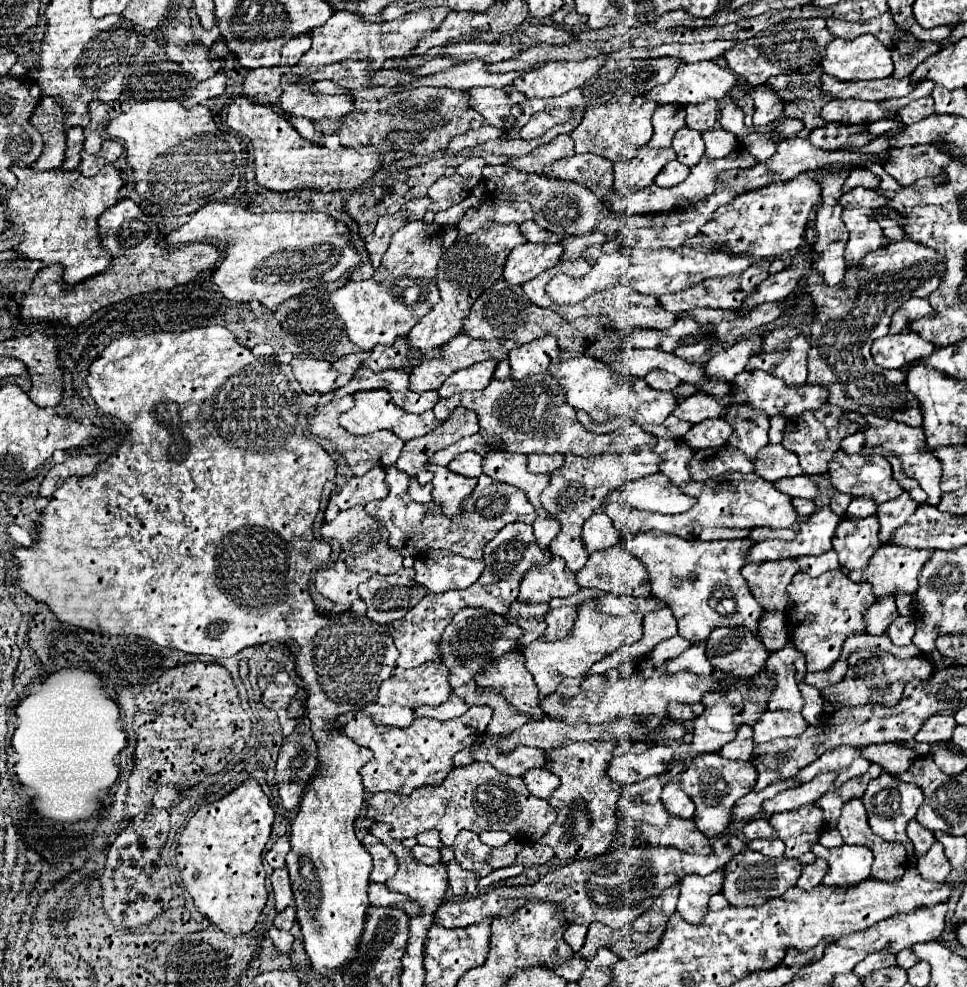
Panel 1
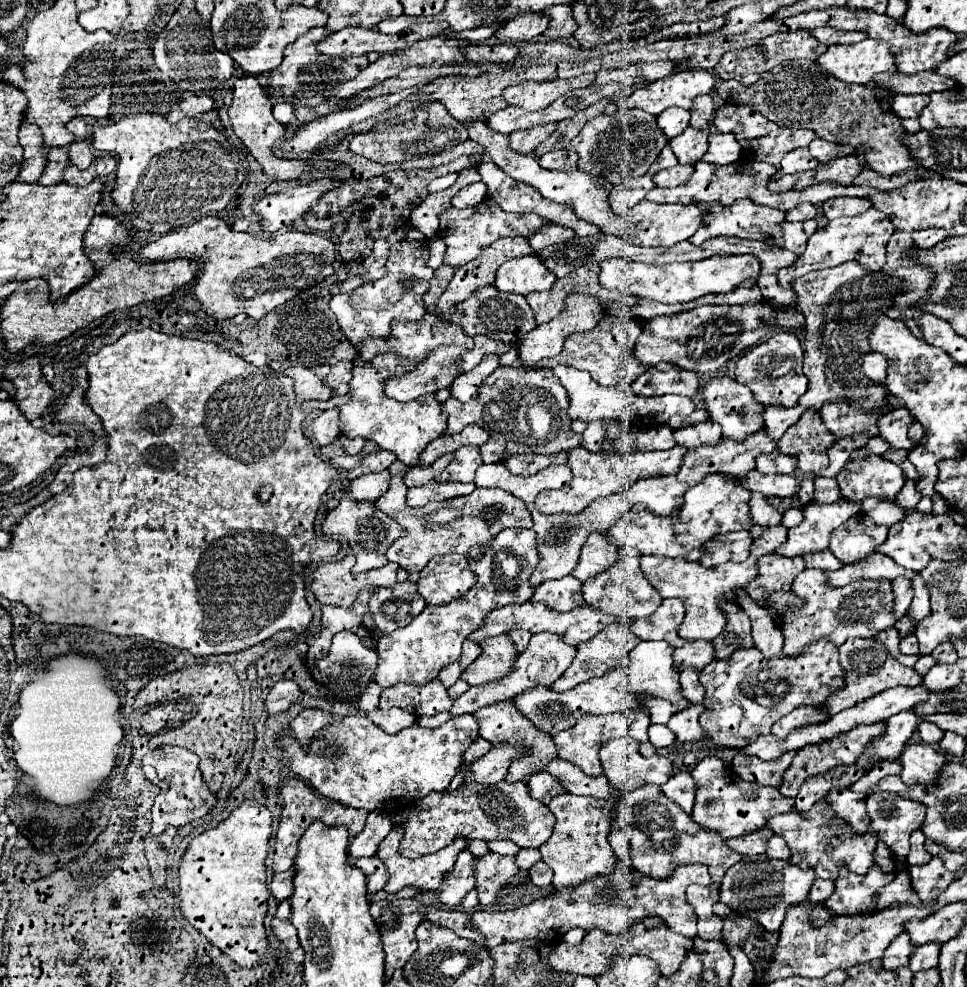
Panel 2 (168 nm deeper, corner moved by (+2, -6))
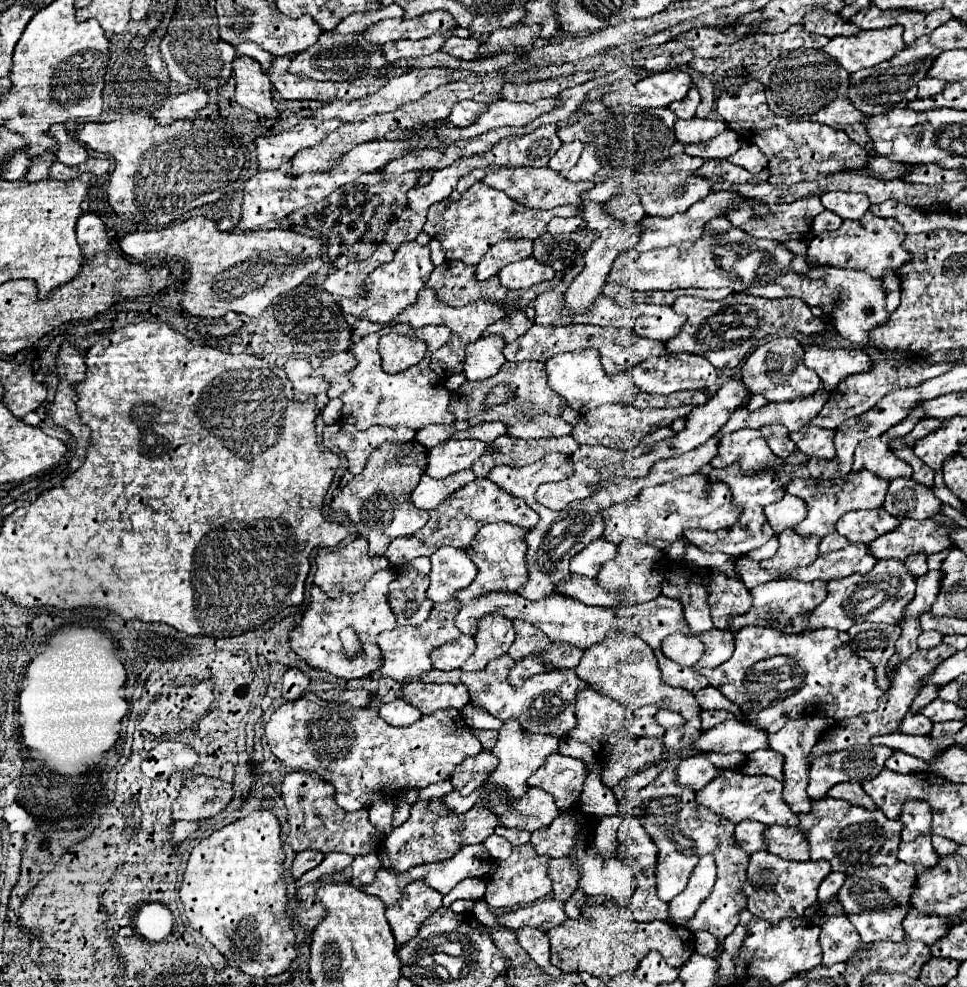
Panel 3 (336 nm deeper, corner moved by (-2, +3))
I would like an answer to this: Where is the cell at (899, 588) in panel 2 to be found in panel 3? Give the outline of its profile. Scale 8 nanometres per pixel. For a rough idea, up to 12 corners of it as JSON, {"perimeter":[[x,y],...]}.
{"perimeter":[[917,553],[907,557],[907,569],[921,577],[927,573],[927,555]]}

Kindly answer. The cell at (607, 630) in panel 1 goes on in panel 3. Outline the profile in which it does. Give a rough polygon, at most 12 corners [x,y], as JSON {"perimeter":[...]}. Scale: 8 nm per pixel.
{"perimeter":[[629,633],[583,653],[575,673],[629,711],[681,713],[667,751],[699,737],[695,695],[663,685],[655,655]]}

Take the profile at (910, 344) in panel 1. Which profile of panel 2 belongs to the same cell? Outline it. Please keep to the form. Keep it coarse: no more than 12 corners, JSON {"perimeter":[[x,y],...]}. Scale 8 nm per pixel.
{"perimeter":[[869,352],[863,358],[867,378],[885,382],[889,360],[885,354]]}

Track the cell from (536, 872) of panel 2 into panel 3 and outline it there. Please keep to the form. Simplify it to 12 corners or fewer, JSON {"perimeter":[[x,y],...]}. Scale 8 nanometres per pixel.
{"perimeter":[[551,859],[553,897],[567,901],[577,891],[579,871],[571,859]]}

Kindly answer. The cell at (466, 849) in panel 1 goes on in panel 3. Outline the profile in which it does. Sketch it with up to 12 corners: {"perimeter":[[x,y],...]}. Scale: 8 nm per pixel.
{"perimeter":[[531,843],[493,861],[483,901],[495,909],[551,895],[547,855]]}

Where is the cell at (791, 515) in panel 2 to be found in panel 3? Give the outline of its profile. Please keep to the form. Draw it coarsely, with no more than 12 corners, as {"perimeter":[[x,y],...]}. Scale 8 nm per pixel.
{"perimeter":[[787,493],[767,505],[773,531],[795,527],[807,515],[803,499]]}

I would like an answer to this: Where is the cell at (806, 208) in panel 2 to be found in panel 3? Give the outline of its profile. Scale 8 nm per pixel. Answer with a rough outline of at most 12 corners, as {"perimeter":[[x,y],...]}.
{"perimeter":[[819,197],[769,205],[747,203],[727,211],[733,227],[775,241],[805,239],[823,211]]}

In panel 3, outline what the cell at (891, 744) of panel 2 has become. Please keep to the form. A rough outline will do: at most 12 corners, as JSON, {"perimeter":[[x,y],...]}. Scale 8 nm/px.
{"perimeter":[[925,685],[913,701],[911,711],[917,713],[937,699],[939,685]]}

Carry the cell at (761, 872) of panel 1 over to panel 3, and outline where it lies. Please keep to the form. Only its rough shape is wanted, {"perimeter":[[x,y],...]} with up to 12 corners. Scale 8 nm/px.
{"perimeter":[[751,855],[747,909],[765,921],[801,917],[829,861]]}

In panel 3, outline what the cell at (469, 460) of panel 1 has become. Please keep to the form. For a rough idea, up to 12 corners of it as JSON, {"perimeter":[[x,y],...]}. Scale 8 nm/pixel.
{"perimeter":[[447,441],[429,449],[429,473],[445,479],[483,455],[483,441]]}

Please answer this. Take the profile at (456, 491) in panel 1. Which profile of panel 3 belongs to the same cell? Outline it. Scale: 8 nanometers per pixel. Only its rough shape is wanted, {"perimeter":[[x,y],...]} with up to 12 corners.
{"perimeter":[[471,469],[447,479],[423,473],[411,499],[419,509],[435,509],[459,487],[475,481]]}

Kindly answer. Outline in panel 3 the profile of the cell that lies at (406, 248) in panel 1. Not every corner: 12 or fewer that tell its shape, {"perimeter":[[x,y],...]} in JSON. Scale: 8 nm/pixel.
{"perimeter":[[417,241],[365,281],[365,297],[341,309],[373,323],[415,303],[435,269]]}

